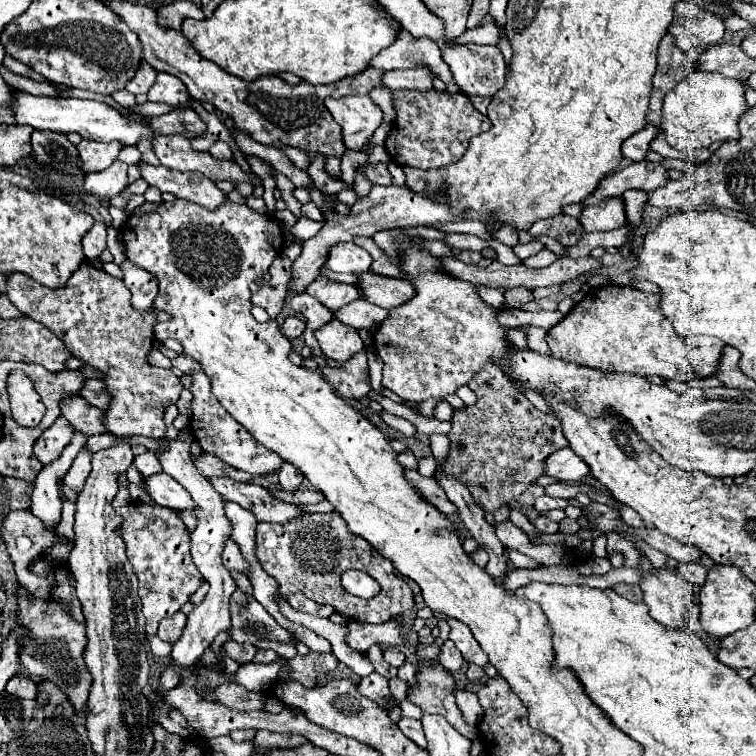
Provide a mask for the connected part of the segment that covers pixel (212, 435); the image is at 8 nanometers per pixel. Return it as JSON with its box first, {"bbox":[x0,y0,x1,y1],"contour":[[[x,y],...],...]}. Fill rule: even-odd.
{"bbox":[191,371,283,477],"contour":[[[199,371],[199,373],[193,373],[191,377],[193,377],[191,435],[199,441],[199,445],[207,453],[225,461],[227,465],[241,469],[253,477],[267,477],[273,471],[279,471],[279,467],[283,465],[283,459],[279,459],[279,455],[275,455],[273,451],[267,451],[267,447],[263,447],[261,443],[255,443],[255,439],[251,439],[251,435],[247,435],[247,431],[243,431],[243,427],[239,427],[239,423],[235,423],[235,419],[231,419],[231,415],[227,415],[227,411],[223,411],[223,407],[219,407],[219,401],[211,393],[211,381],[207,379],[207,375],[203,371]]]}

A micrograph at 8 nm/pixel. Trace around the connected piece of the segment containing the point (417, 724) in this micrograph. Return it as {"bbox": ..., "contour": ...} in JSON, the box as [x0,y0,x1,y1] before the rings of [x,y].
{"bbox":[399,717,427,749],"contour":[[[401,717],[401,721],[399,721],[399,729],[405,733],[405,737],[409,737],[409,739],[411,739],[413,743],[417,743],[421,749],[427,749],[427,739],[425,739],[425,735],[423,735],[421,721]]]}

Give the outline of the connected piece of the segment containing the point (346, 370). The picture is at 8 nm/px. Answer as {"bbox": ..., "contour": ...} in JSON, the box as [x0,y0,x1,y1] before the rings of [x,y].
{"bbox":[319,351,369,399],"contour":[[[361,351],[361,355],[353,357],[351,363],[345,363],[343,367],[325,365],[319,371],[327,379],[327,383],[345,399],[363,397],[369,391],[367,351]]]}

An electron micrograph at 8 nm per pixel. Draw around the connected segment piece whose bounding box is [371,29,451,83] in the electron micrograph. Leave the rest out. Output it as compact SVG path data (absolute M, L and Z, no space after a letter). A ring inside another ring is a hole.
M409 31L399 33L395 43L391 47L385 47L383 53L379 53L371 67L379 71L391 71L391 69L413 69L413 67L425 67L441 81L451 81L451 73L447 63L441 57L441 49L431 39L417 39L411 37Z

